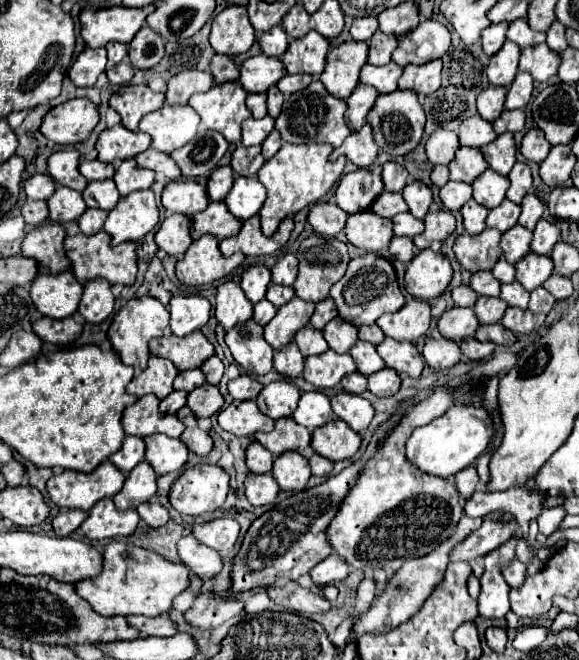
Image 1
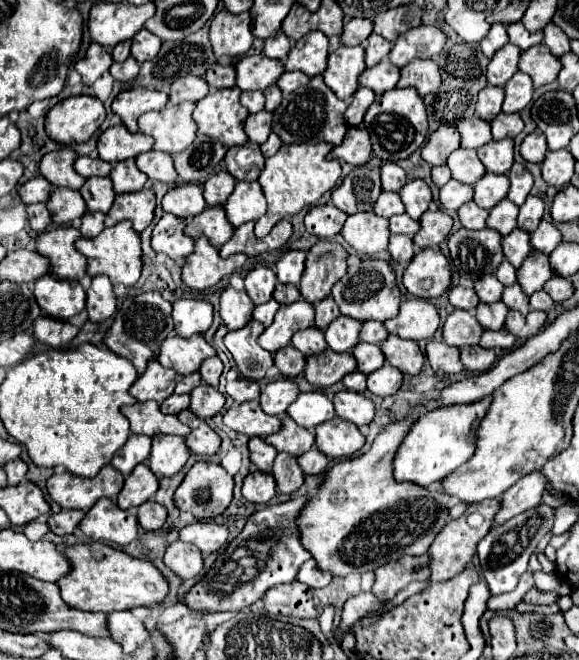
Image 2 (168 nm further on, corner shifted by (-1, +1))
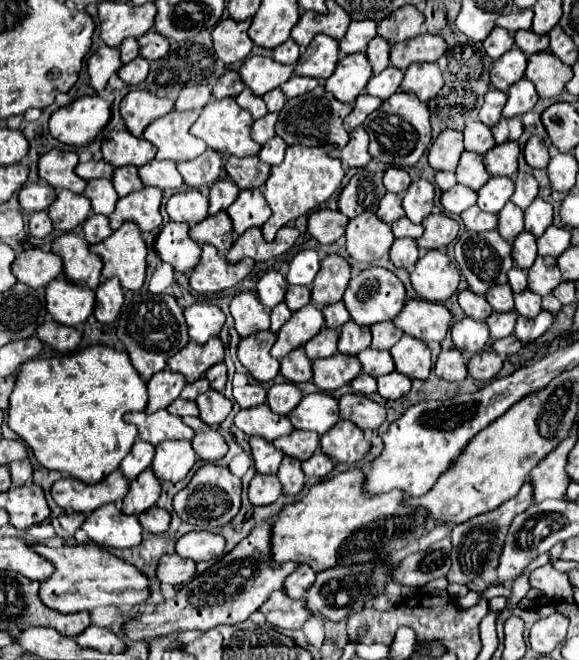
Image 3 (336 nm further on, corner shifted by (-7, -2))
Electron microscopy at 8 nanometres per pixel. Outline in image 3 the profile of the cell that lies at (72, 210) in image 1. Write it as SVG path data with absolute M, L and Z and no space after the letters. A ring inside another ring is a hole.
M61 190L47 210L53 228L61 232L71 232L77 226L81 226L87 220L89 212L91 212L89 200L83 194L75 194L71 190Z

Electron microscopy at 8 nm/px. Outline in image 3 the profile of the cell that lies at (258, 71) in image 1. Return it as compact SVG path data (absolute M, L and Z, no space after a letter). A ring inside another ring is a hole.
M253 56L245 60L239 74L255 96L263 96L265 92L279 88L285 80L289 80L293 76L293 66L279 64L267 56Z

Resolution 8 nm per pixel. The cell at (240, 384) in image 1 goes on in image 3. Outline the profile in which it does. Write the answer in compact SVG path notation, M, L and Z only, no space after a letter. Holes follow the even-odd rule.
M247 384L243 388L233 388L233 398L241 408L259 406L265 402L265 396L267 396L267 390L261 384Z

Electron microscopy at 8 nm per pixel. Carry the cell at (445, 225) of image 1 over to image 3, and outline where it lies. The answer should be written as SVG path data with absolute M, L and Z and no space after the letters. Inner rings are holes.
M429 214L423 222L423 236L417 238L417 246L423 250L433 250L433 248L445 248L457 238L459 224L449 218L447 214Z

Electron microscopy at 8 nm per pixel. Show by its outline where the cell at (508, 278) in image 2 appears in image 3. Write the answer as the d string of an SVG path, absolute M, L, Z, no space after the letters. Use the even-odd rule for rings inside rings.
M513 266L507 276L509 276L509 286L513 288L513 292L523 292L527 288L527 272L521 270L519 266Z

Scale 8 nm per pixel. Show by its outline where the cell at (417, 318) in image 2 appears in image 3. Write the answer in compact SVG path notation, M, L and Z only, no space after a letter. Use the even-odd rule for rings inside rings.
M421 298L407 300L405 308L399 312L399 316L393 322L405 334L417 340L423 342L443 340L451 326L451 312L437 302L427 302Z

